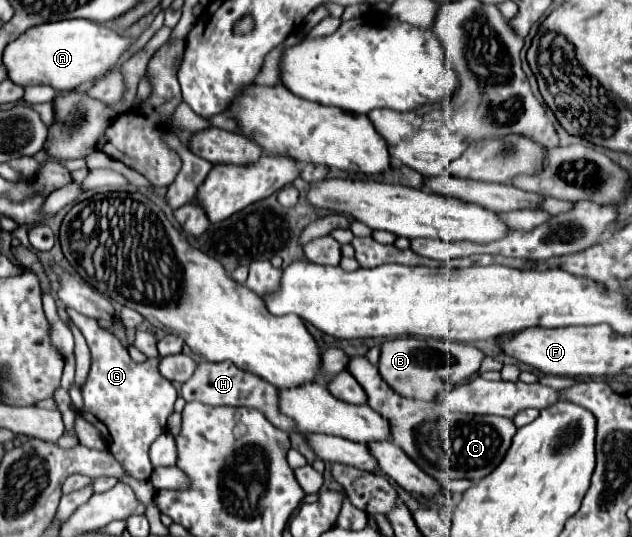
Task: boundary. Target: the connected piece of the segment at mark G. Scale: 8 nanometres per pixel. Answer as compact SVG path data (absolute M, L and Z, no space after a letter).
M70 307L66 309L66 313L80 329L92 351L90 375L82 389L82 415L102 433L112 455L118 455L118 461L126 463L123 464L126 472L137 480L148 481L152 473L148 449L154 439L166 429L166 421L172 415L172 407L178 393L174 385L156 371L158 359L134 363L126 347L110 331L102 329L96 319L84 317Z

